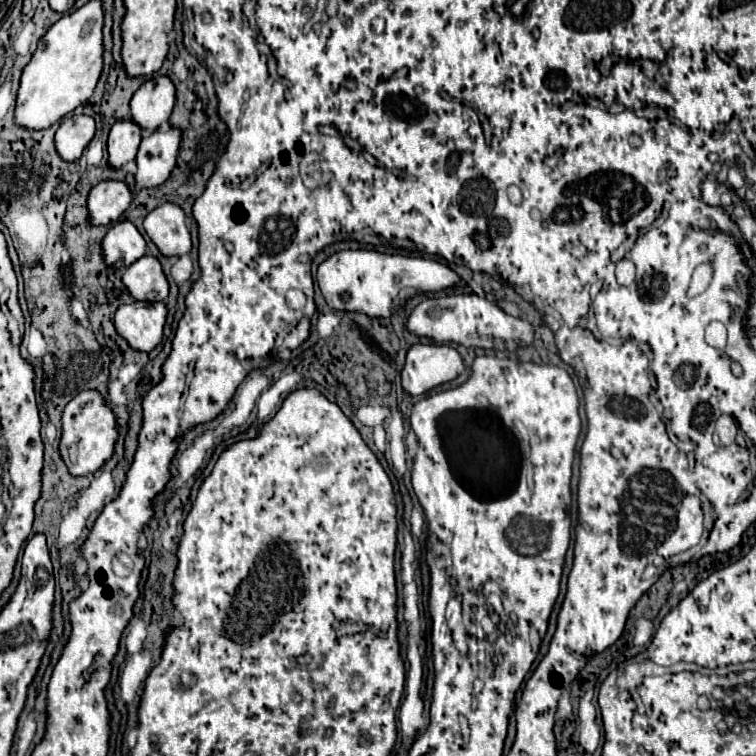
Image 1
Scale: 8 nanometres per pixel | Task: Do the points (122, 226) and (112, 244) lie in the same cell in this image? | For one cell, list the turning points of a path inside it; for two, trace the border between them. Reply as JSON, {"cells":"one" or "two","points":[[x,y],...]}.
{"cells":"one","points":[[117,235]]}

